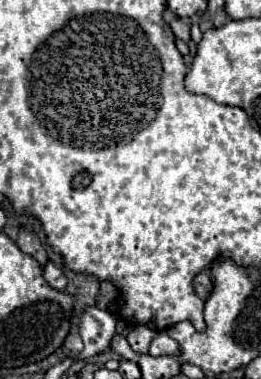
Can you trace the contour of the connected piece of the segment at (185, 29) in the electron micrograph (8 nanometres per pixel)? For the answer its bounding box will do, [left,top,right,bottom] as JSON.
[169,17,191,41]

